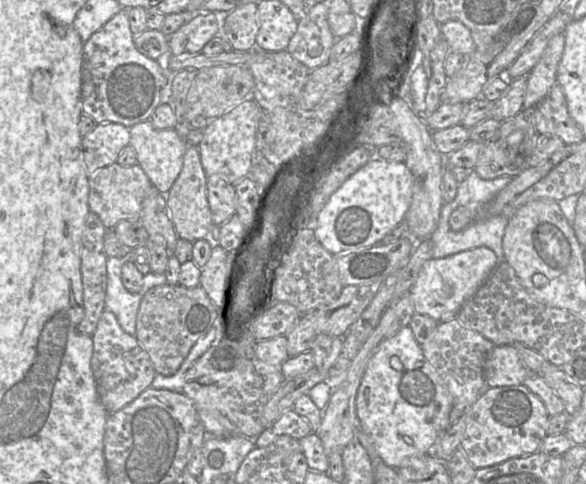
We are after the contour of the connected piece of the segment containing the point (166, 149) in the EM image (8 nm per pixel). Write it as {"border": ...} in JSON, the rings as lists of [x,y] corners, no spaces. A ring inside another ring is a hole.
{"border":[[[149,119],[133,125],[129,131],[129,145],[136,152],[137,164],[144,170],[155,188],[162,194],[168,193],[182,170],[184,154],[189,144],[174,128],[159,129]]]}

